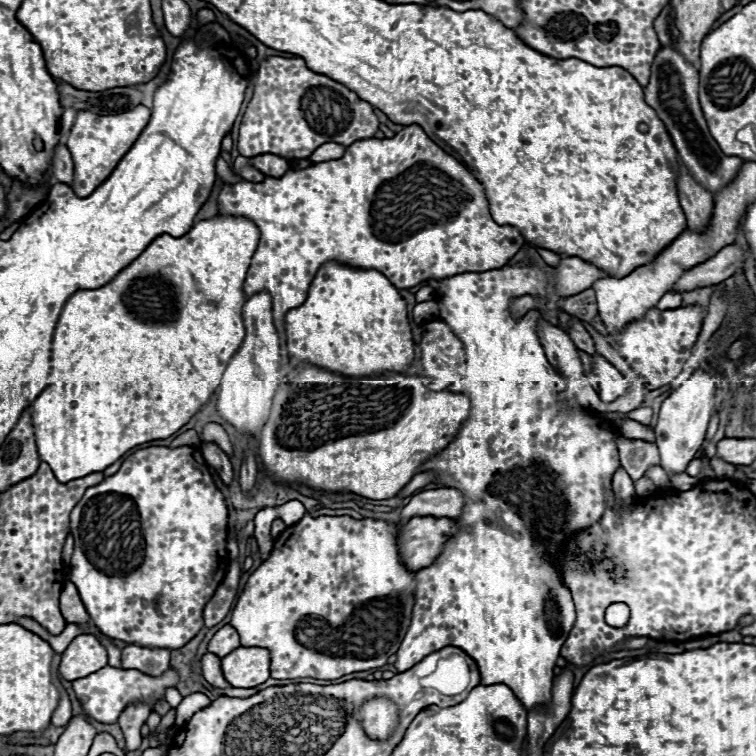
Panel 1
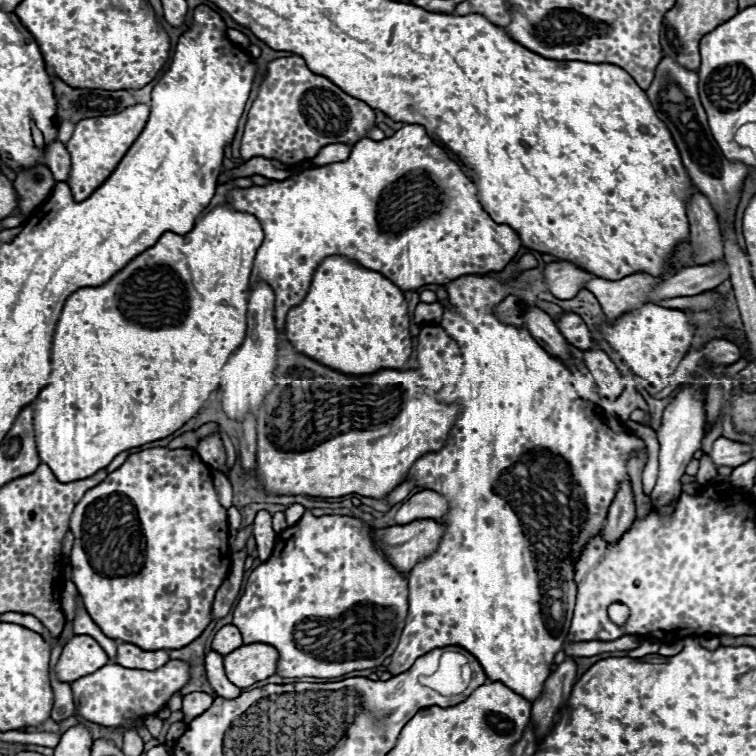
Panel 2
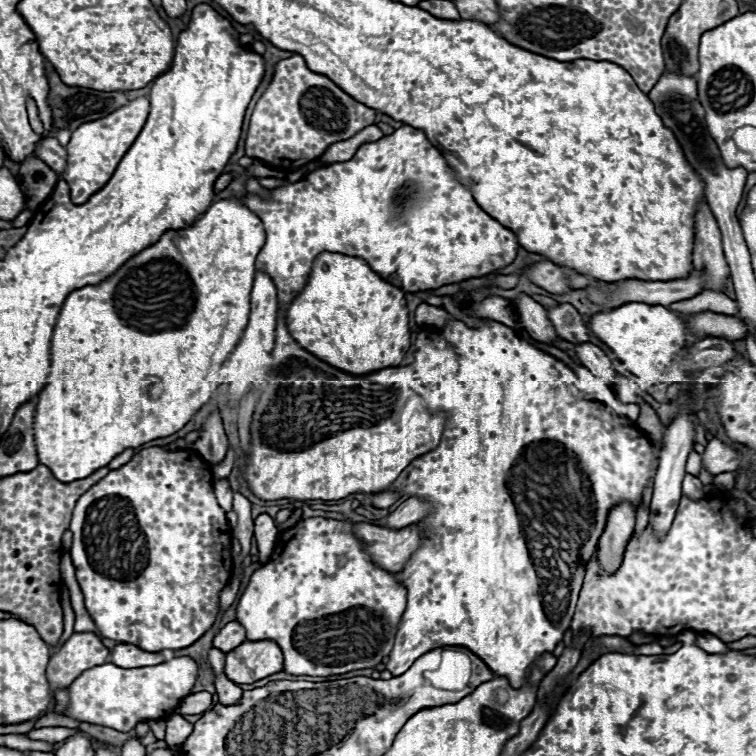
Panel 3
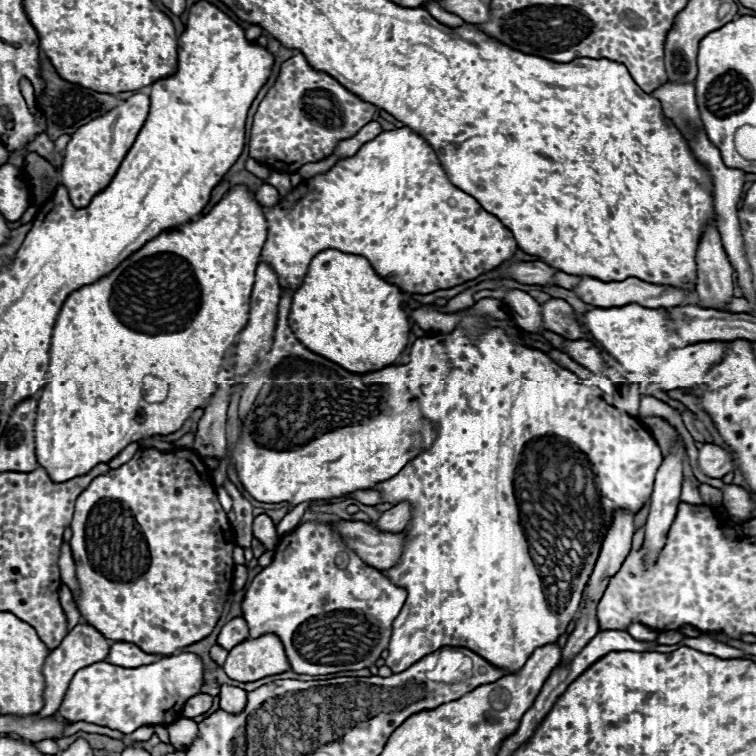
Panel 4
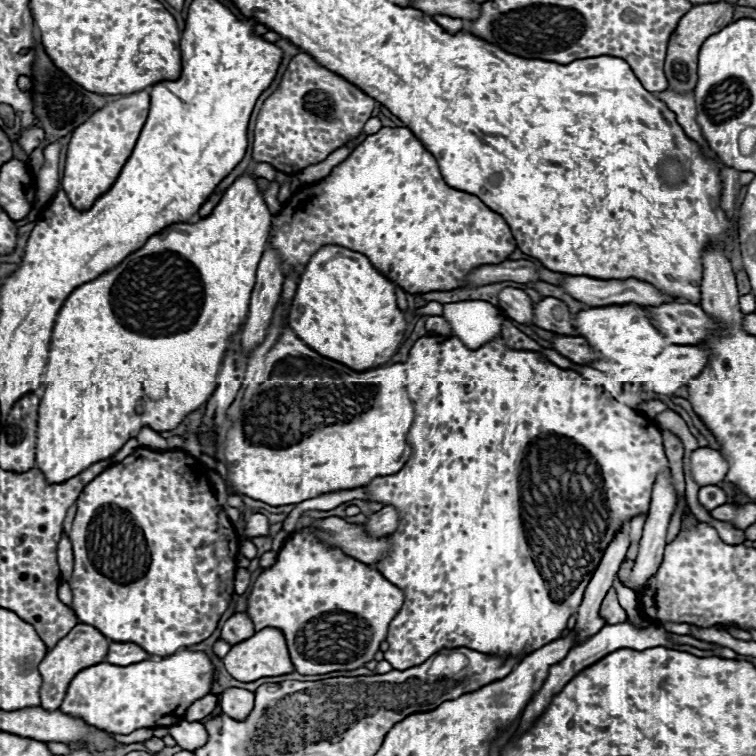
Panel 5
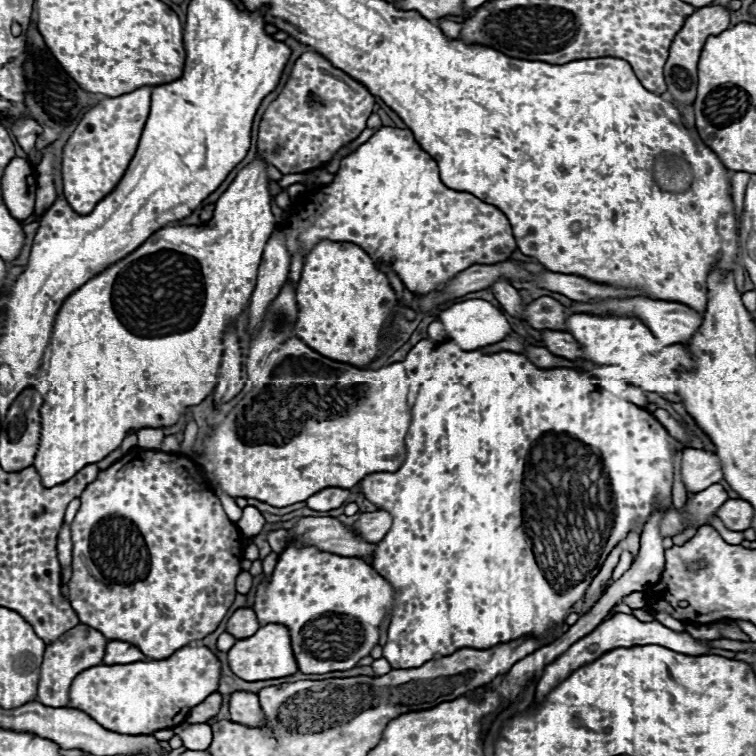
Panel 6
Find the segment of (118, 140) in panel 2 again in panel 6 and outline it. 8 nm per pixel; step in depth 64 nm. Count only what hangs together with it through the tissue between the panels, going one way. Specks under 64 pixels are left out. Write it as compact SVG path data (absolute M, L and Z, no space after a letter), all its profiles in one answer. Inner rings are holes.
M144 86L116 98L104 98L90 108L76 130L70 134L62 152L62 192L78 214L90 214L92 208L106 198L122 180L132 156L136 154L142 128L150 112L152 88Z

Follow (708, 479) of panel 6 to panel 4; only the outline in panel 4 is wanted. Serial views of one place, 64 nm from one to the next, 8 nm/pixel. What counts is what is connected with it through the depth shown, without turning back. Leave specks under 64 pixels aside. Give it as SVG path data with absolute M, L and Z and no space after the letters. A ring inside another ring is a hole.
M704 444L698 450L698 468L706 478L724 478L732 466L732 458L720 446Z

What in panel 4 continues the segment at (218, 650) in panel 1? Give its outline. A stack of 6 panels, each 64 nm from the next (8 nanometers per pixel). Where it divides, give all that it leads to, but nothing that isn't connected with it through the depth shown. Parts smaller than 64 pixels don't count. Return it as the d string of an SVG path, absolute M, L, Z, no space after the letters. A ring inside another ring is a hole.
M232 618L220 632L218 644L226 650L232 650L236 644L244 642L248 638L248 624L244 618Z

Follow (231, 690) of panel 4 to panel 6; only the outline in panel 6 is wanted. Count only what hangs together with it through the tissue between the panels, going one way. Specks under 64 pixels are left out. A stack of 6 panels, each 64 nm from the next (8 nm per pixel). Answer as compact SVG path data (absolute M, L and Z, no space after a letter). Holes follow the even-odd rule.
M234 692L228 696L228 712L230 720L236 724L244 724L248 728L262 728L264 714L256 694L250 692Z

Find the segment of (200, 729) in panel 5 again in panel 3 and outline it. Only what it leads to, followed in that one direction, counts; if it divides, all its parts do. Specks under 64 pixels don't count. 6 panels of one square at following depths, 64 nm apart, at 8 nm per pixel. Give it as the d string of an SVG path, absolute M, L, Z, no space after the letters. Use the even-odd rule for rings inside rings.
M174 714L172 718L168 718L166 724L168 724L168 728L166 728L166 742L168 742L168 746L172 750L180 750L182 744L186 742L186 738L192 734L194 724L190 724L180 714Z

